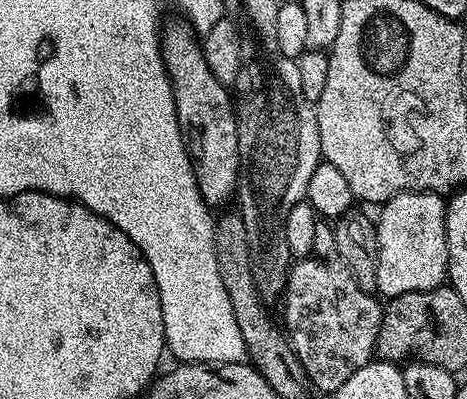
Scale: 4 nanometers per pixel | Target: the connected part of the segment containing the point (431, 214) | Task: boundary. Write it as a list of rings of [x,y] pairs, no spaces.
[[[400,193],[380,206],[377,226],[377,293],[392,299],[446,284],[449,271],[445,234],[446,198],[439,193]]]

